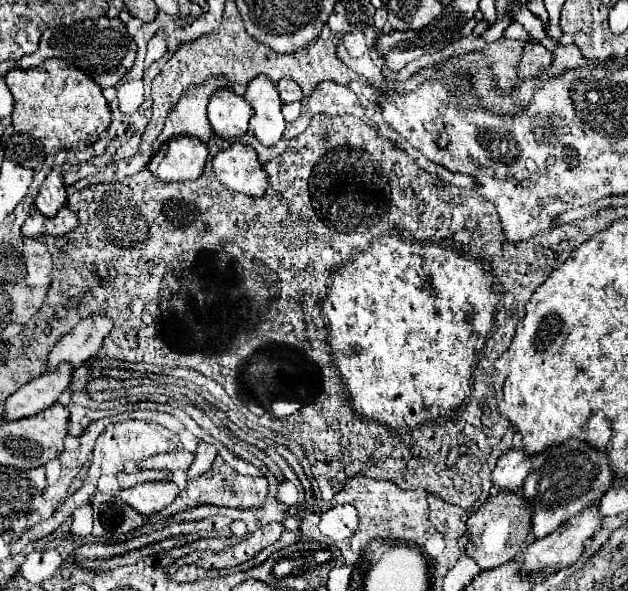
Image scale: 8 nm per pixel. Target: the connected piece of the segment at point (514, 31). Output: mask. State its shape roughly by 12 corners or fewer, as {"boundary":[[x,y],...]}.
{"boundary":[[512,23],[502,39],[534,41],[520,23]]}

